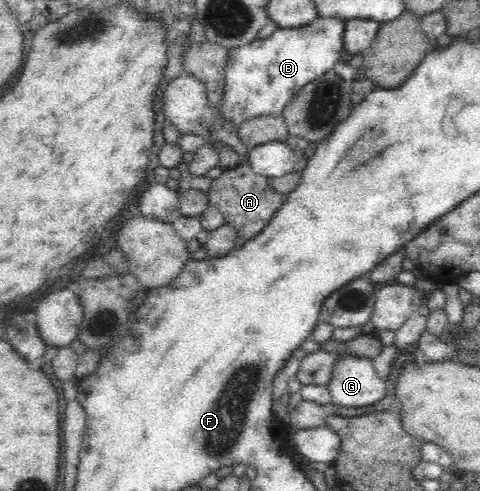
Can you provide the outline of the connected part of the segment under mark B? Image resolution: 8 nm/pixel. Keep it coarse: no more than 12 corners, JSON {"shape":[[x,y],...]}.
{"shape":[[319,17],[229,49],[217,108],[282,113],[334,69],[347,19]]}

